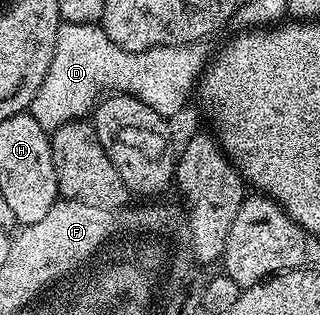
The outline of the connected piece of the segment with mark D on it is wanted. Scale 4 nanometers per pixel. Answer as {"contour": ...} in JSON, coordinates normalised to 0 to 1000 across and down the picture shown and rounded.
{"contour":[[[194,70],[172,130],[172,181],[159,181],[159,219],[147,219],[147,244],[134,244],[131,276],[106,308],[97,359],[144,422],[163,422],[197,397],[263,381],[319,305],[331,295],[363,295],[422,308],[447,321],[447,333],[484,346],[484,359],[544,371],[541,365],[575,346],[591,298],[600,289],[606,298],[628,232],[641,222],[641,203],[659,184],[659,162],[641,146],[638,133],[622,133],[575,137],[556,149],[475,149],[456,162],[400,162],[372,156],[372,143],[359,143],[359,130],[334,117],[328,89],[306,76]]]}

